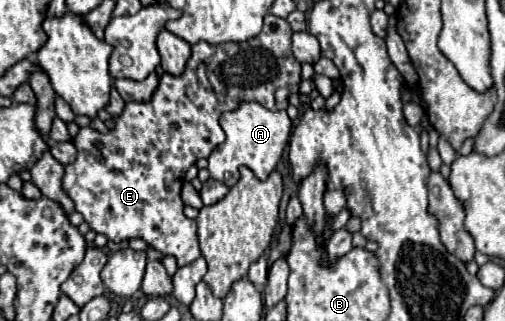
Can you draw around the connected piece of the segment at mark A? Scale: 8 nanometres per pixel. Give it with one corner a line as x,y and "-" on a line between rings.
240,103
238,109
220,115
220,127
226,133
226,141
218,145
208,157
208,171
210,177
218,179
220,183
232,187
238,181
238,167
246,165
254,171
258,179
266,179
268,173
280,161
288,137
292,131
292,121
288,119
286,111
268,111
260,103

